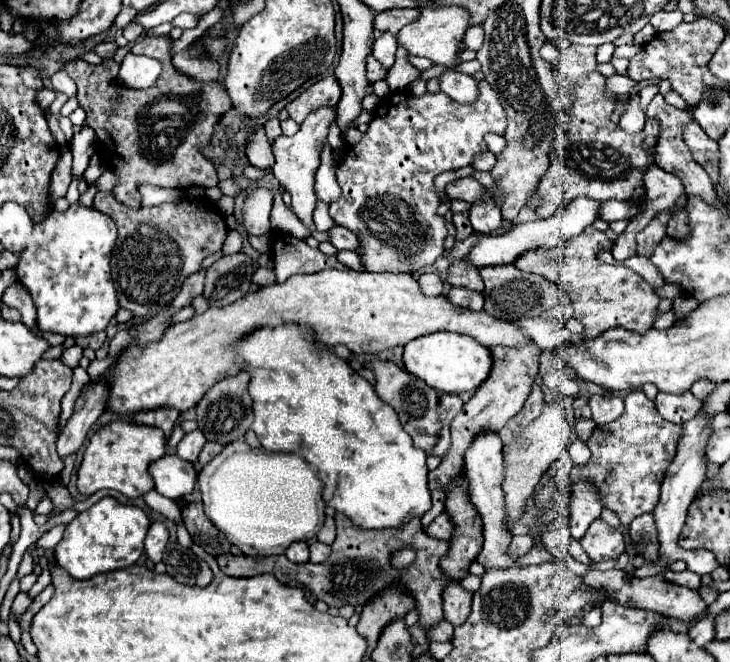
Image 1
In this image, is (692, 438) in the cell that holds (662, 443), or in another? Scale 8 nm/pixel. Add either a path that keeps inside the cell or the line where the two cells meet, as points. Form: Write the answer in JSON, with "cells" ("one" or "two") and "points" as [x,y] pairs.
{"cells":"two","points":[[660,498],[661,485],[667,476],[667,471],[671,463],[673,463],[673,459],[676,457],[677,449],[683,436],[683,426]]}

